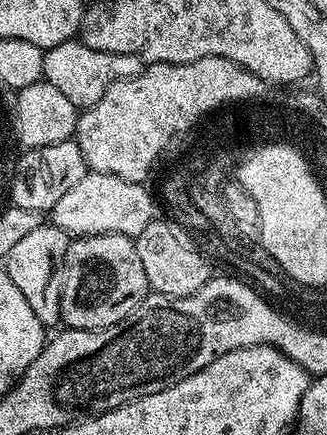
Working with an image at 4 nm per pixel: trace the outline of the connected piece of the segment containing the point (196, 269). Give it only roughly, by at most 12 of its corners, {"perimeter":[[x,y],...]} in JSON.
{"perimeter":[[153,218],[135,237],[150,292],[178,299],[211,277],[188,233]]}

